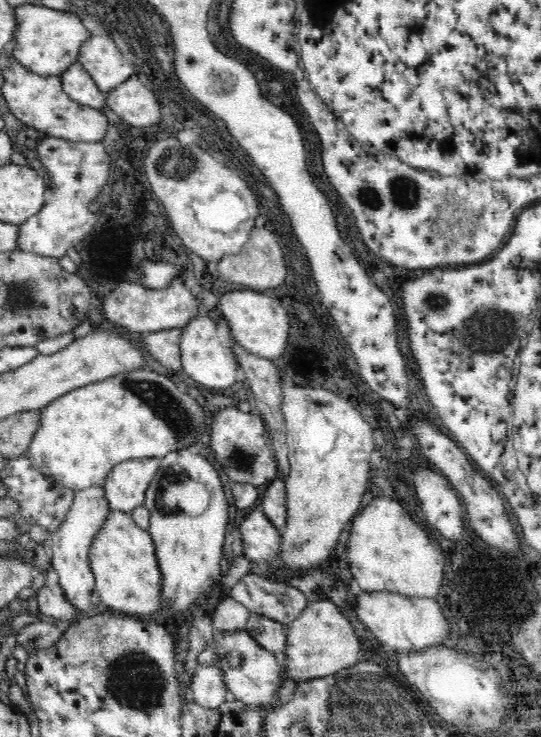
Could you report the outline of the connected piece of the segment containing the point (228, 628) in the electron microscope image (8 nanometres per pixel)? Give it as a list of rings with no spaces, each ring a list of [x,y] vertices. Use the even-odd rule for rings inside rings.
[[[231,596],[217,604],[213,614],[213,629],[234,633],[247,630],[249,610]]]

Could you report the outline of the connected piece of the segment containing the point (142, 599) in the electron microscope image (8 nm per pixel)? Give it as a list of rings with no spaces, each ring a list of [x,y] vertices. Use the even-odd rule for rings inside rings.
[[[111,511],[90,548],[90,567],[101,602],[118,614],[162,614],[162,573],[154,541],[139,528],[131,513]]]

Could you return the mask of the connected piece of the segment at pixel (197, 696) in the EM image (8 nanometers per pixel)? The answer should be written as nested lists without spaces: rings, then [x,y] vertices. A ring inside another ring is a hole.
[[[198,665],[189,687],[189,698],[198,705],[215,709],[226,700],[228,687],[224,683],[224,673],[215,665]]]

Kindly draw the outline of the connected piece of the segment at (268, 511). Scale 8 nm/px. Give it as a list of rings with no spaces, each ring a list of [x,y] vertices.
[[[274,478],[267,486],[264,496],[262,496],[260,508],[262,508],[268,520],[276,526],[280,534],[284,534],[288,519],[284,478]]]

